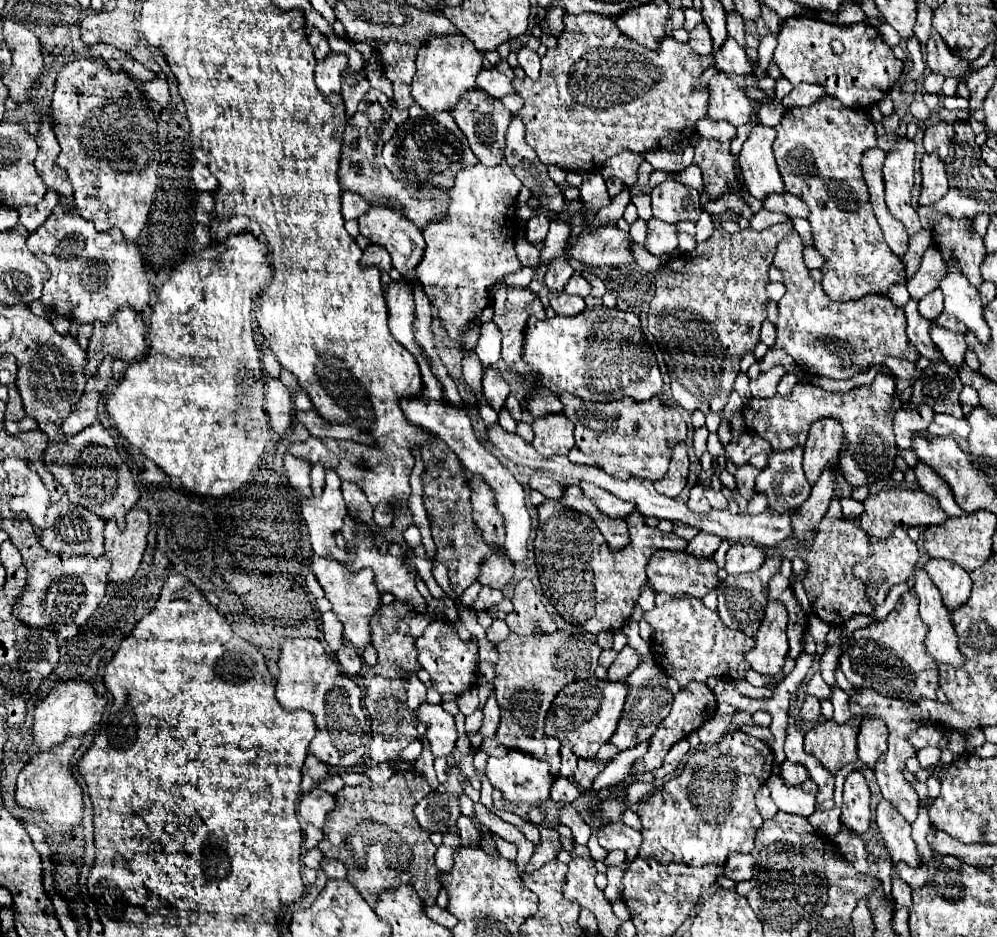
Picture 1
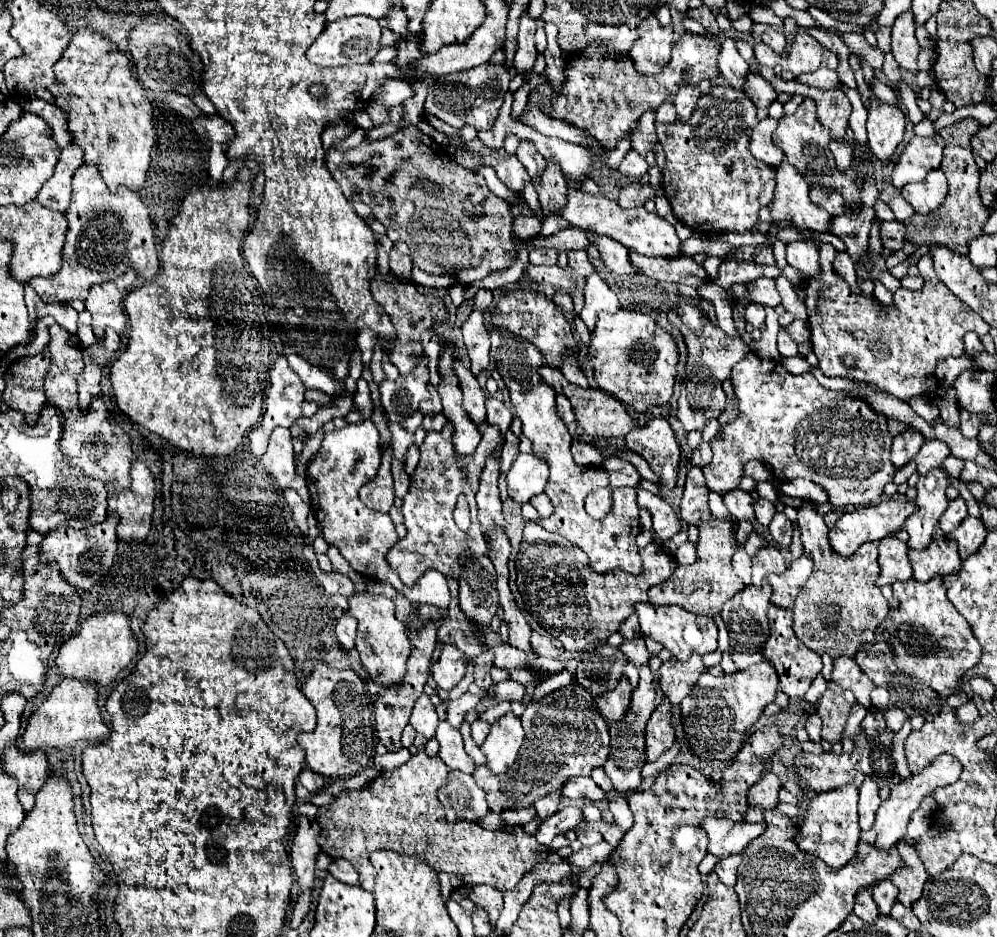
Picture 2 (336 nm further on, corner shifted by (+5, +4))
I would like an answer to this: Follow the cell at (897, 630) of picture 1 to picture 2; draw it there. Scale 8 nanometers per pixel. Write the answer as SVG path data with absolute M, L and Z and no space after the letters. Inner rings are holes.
M911 578L909 582L895 584L893 588L893 602L889 608L887 618L877 626L875 630L875 644L861 646L855 654L855 662L859 668L873 680L875 686L889 686L895 690L895 700L901 706L905 704L907 716L927 716L937 714L945 700L955 694L955 688L959 684L959 678L965 670L971 670L979 658L981 658L981 646L977 638L971 634L969 624L961 614L951 606L951 600L947 598L945 586L941 578L931 578L929 582L917 582Z

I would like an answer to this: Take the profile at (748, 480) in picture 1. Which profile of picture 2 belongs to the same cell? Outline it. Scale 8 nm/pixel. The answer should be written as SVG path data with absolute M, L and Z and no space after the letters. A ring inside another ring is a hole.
M753 498L753 510L755 510L755 518L757 518L757 522L761 524L761 526L765 526L767 528L767 524L771 522L771 518L775 516L775 506L769 502L769 500L765 500L765 498Z

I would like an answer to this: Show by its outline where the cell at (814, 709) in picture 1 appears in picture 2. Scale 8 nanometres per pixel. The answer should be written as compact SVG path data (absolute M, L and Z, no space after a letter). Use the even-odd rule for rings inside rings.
M815 712L807 714L805 730L809 732L809 738L811 738L813 742L821 742L821 718L819 718Z

